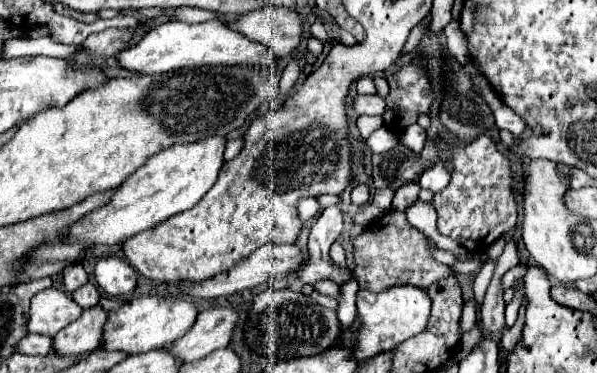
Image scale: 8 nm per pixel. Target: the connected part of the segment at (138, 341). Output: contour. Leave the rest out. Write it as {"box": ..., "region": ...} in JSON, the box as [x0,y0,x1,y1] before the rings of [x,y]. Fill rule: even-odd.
{"box":[103,296,199,354],"region":[[[143,296],[135,298],[129,304],[121,306],[117,312],[109,312],[109,320],[105,324],[103,344],[105,350],[123,350],[127,354],[141,354],[161,346],[171,346],[193,326],[199,316],[199,308],[195,302],[175,298],[175,296]]]}

